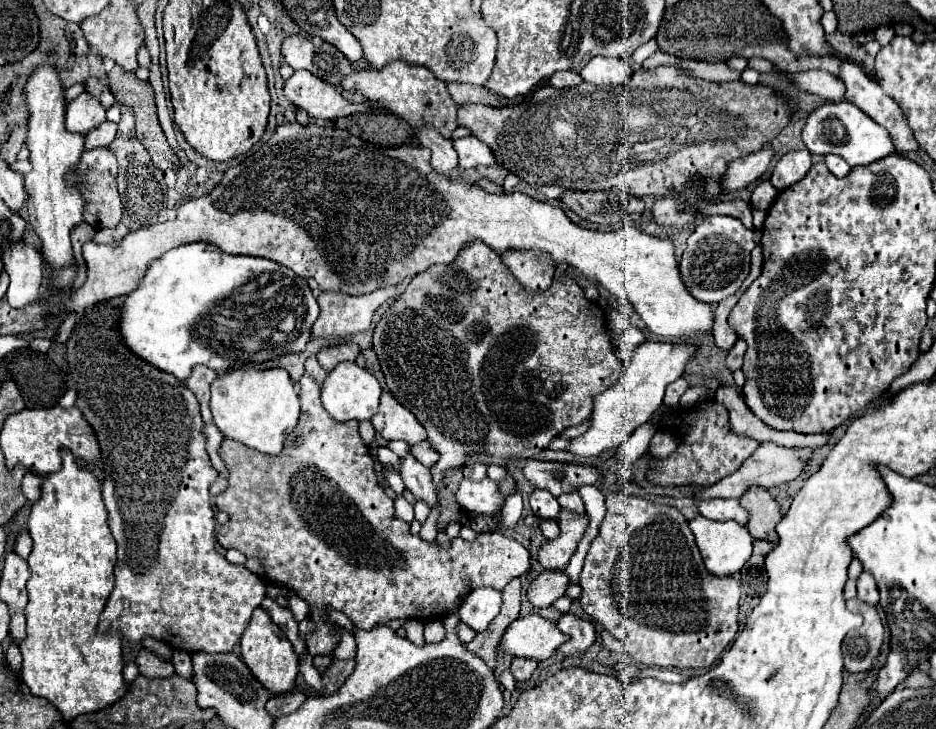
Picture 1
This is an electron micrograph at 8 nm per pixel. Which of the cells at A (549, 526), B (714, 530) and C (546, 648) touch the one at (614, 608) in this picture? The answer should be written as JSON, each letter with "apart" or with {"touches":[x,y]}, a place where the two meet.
{"A":"apart","B":{"touches":[701,555]},"C":"apart"}

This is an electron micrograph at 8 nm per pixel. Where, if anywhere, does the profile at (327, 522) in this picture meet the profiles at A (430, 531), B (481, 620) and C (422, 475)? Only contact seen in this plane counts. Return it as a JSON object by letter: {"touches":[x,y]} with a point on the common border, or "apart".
{"A":{"touches":[426,540]},"B":{"touches":[487,586]},"C":"apart"}

